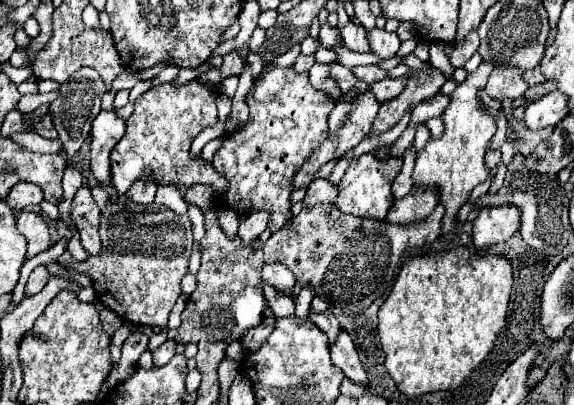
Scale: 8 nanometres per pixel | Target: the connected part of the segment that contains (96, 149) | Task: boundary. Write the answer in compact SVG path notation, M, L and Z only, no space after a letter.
M101 110L99 116L93 120L91 128L91 172L101 184L111 184L111 162L109 154L115 144L125 134L125 120L117 116L117 110Z

